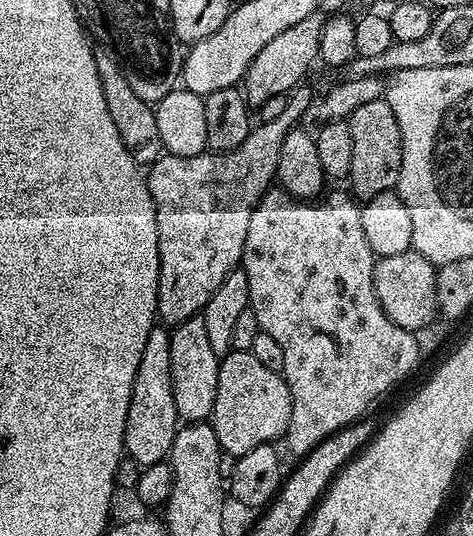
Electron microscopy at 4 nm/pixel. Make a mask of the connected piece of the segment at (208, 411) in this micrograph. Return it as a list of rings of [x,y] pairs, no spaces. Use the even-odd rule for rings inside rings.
[[[201,315],[190,317],[184,323],[173,326],[170,335],[170,350],[172,351],[172,399],[176,401],[176,411],[183,422],[206,421],[213,414],[216,403],[216,383],[218,382],[218,363],[220,358],[208,344],[208,330],[204,328]]]

